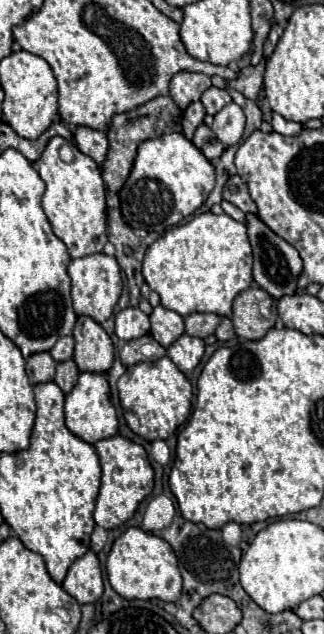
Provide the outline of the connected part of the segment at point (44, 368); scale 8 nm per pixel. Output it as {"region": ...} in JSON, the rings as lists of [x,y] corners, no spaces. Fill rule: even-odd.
{"region":[[[41,352],[37,356],[29,356],[27,358],[27,376],[29,376],[29,382],[33,386],[51,382],[53,376],[55,376],[55,366],[57,366],[57,362],[47,352]]]}

